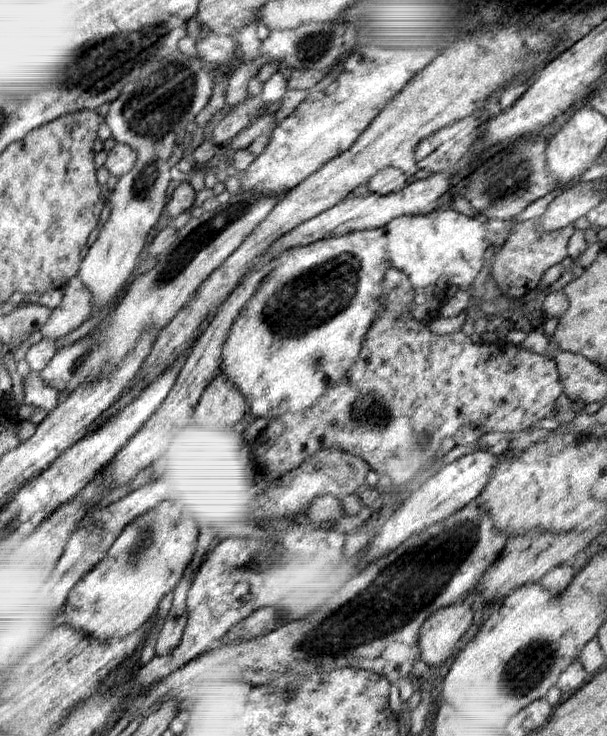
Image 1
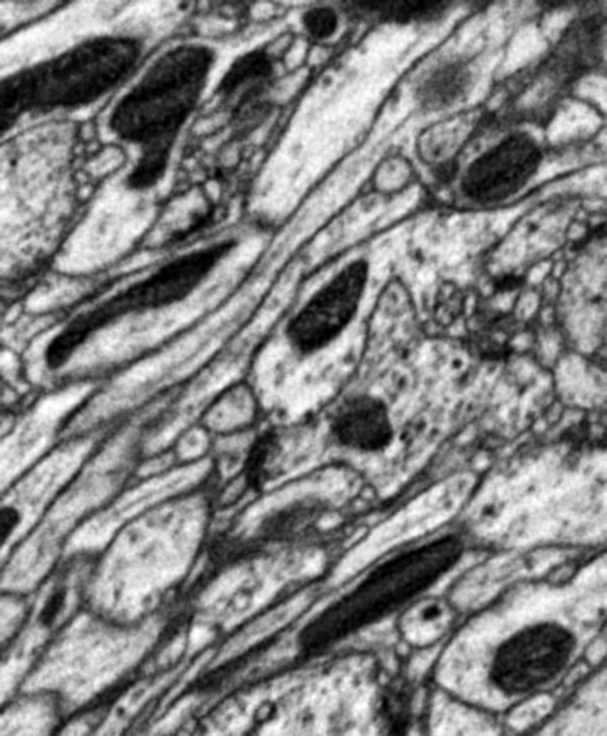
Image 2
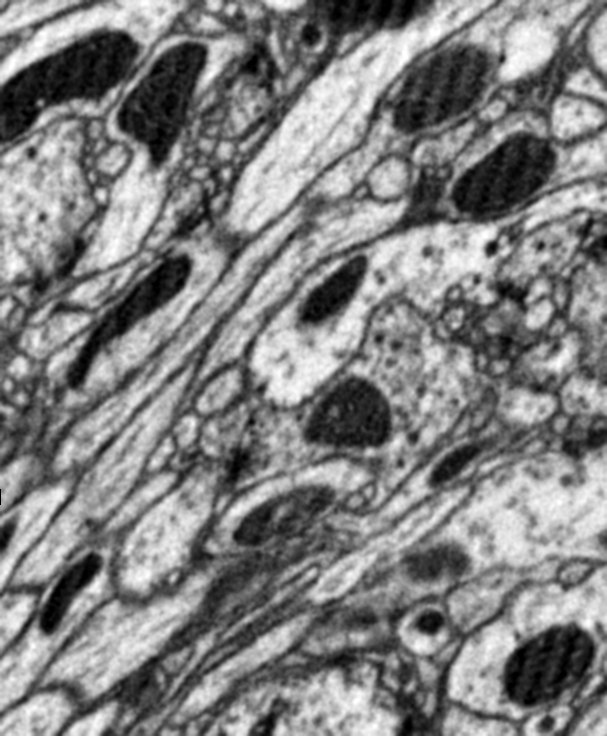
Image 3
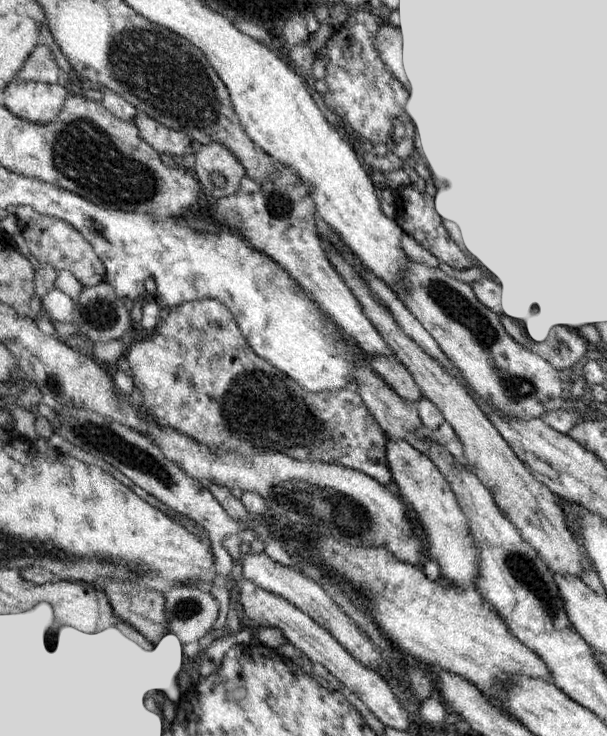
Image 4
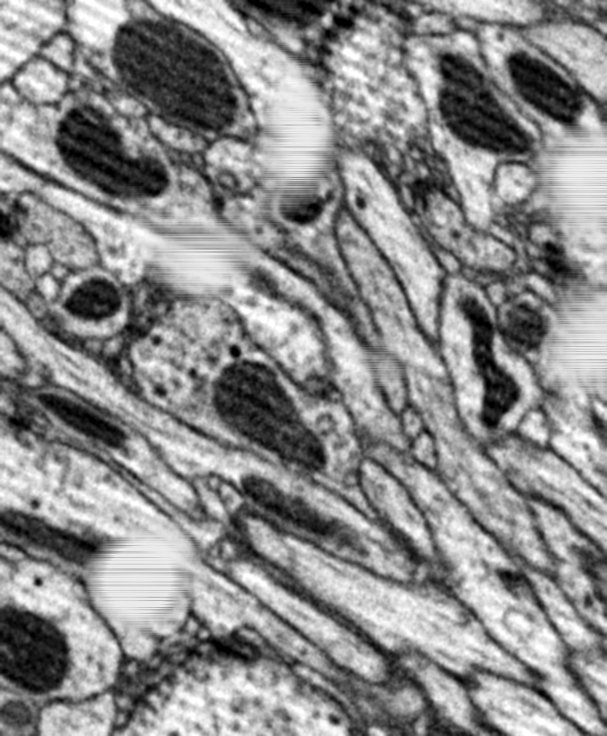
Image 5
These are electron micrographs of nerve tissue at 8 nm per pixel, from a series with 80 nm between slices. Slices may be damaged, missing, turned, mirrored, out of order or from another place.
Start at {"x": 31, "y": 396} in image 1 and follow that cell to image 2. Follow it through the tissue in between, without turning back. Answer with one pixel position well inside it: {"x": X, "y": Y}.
{"x": 7, "y": 362}

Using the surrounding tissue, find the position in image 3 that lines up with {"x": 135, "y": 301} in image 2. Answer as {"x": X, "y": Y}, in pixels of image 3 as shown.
{"x": 141, "y": 299}

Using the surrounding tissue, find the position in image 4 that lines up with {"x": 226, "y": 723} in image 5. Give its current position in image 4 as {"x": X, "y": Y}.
{"x": 262, "y": 719}

